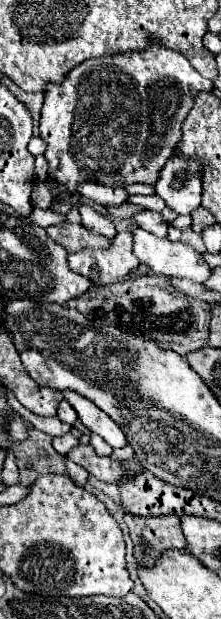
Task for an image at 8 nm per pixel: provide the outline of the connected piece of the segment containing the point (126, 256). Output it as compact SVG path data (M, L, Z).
M120 232L110 248L104 250L80 250L68 254L68 264L74 272L94 280L94 284L114 284L124 278L140 262L132 252L132 242L128 232Z

